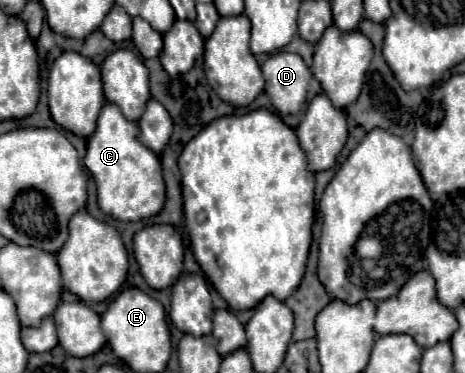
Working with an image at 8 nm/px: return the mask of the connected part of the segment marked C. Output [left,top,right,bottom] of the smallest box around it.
[84,102,166,222]

